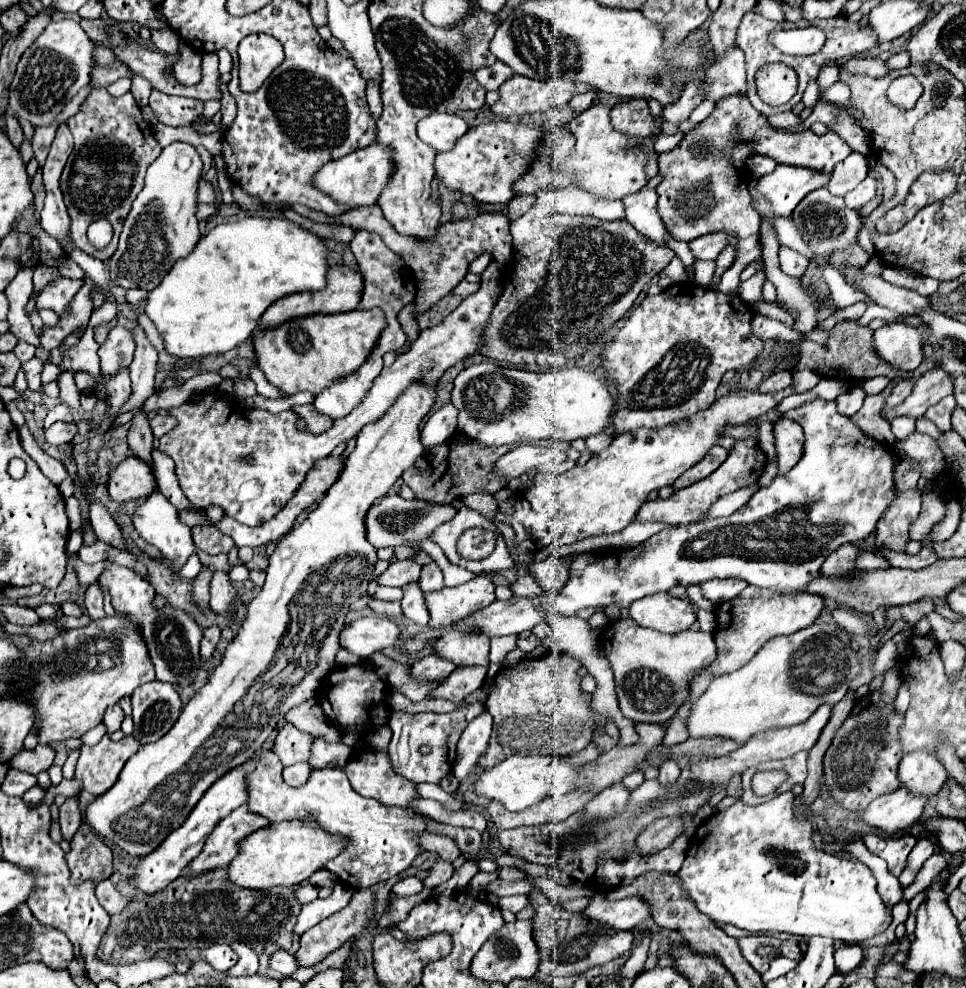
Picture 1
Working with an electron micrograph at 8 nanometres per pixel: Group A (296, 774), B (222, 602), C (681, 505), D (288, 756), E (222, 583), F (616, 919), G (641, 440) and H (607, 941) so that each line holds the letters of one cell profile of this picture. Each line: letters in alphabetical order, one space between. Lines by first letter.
A
B E
C
D
F
G
H

